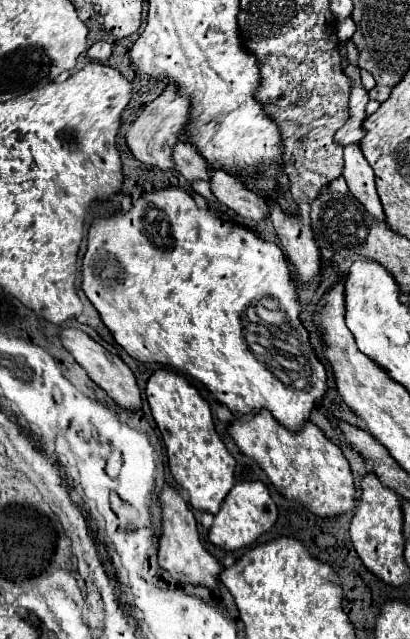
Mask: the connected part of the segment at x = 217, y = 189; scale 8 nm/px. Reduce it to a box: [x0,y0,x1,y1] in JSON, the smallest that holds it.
[211,169,267,221]

